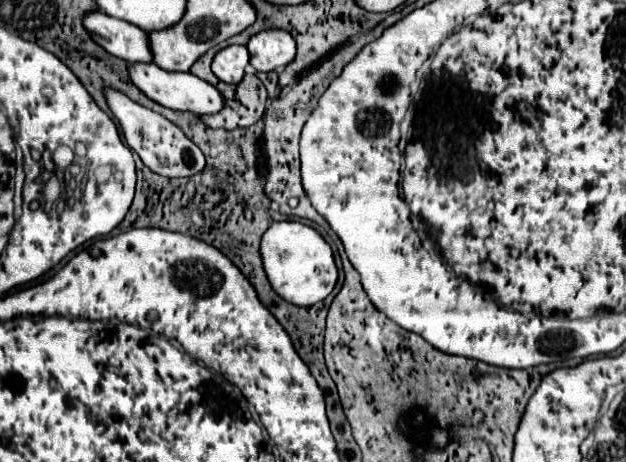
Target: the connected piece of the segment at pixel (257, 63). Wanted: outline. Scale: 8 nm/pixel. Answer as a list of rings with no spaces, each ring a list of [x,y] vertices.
[[[263,30],[249,40],[247,50],[257,72],[271,72],[295,58],[295,40],[285,30]]]

